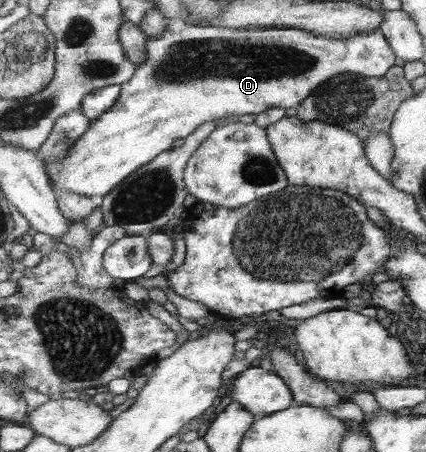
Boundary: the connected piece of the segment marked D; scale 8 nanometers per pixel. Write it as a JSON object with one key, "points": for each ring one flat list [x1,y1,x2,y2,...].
{"points":[[169,19,168,27,162,35,149,38,147,41,148,61,137,67,135,77,130,81,123,83,122,91,118,101,103,116,97,120,92,120,88,131,74,145,69,147,69,152,57,162,47,164,47,174,50,176,57,193,69,191,70,193,79,193,86,197,103,200,119,183,122,183,128,176,133,174,138,168,149,164,155,160,160,153,166,150,172,150,176,139,186,139,191,133,195,132,201,125,216,120,221,120,235,115,248,115,253,113,258,115,267,109,281,107,290,109,290,107,299,107,299,105,315,91,324,81,328,81,341,73,360,74,368,77,384,77,388,72,395,68,396,55,387,37,378,31,360,34,348,39,330,39,328,37,316,37,303,29,284,29,283,27,214,27,197,26,184,22,182,19]]}

